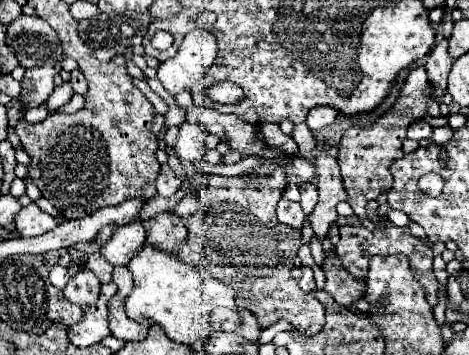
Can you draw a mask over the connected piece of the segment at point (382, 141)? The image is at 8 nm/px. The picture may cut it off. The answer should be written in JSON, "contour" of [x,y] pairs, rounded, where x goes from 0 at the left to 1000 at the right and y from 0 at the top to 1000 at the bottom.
{"contour":[[[904,186],[878,192],[861,225],[861,242],[853,248],[853,270],[844,276],[840,299],[823,321],[806,327],[785,355],[755,349],[733,372],[733,383],[721,406],[721,462],[725,462],[733,530],[742,541],[742,569],[746,569],[759,608],[785,614],[780,575],[802,563],[814,541],[827,541],[836,530],[832,462],[861,439],[857,400],[866,394],[866,361],[883,338],[896,338],[913,321],[913,282],[917,276],[925,282],[925,248],[908,214],[908,192]]]}

